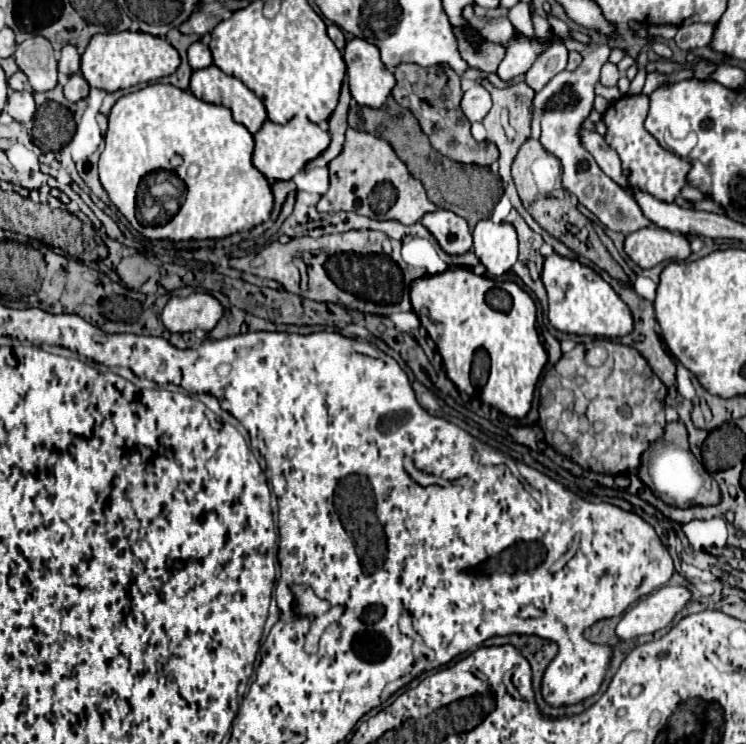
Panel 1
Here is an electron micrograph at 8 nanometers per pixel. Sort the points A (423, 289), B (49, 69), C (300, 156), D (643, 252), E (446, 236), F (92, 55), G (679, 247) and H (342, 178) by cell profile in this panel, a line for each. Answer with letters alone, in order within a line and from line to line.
A
B
C
D G
E
F
H

